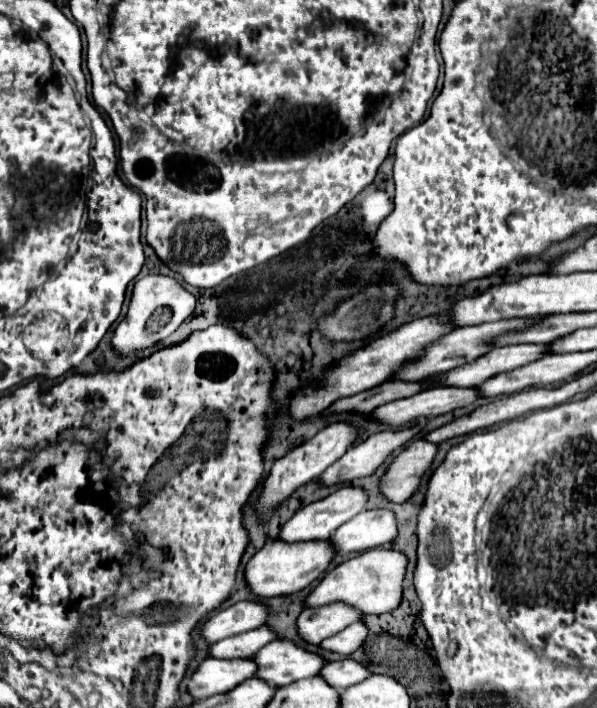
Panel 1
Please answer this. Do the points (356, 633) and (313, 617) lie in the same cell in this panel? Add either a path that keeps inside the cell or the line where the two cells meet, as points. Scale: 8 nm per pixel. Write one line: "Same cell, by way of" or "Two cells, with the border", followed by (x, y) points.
Two cells, with the border (319, 645), (322, 640), (335, 636), (354, 622), (361, 621)

